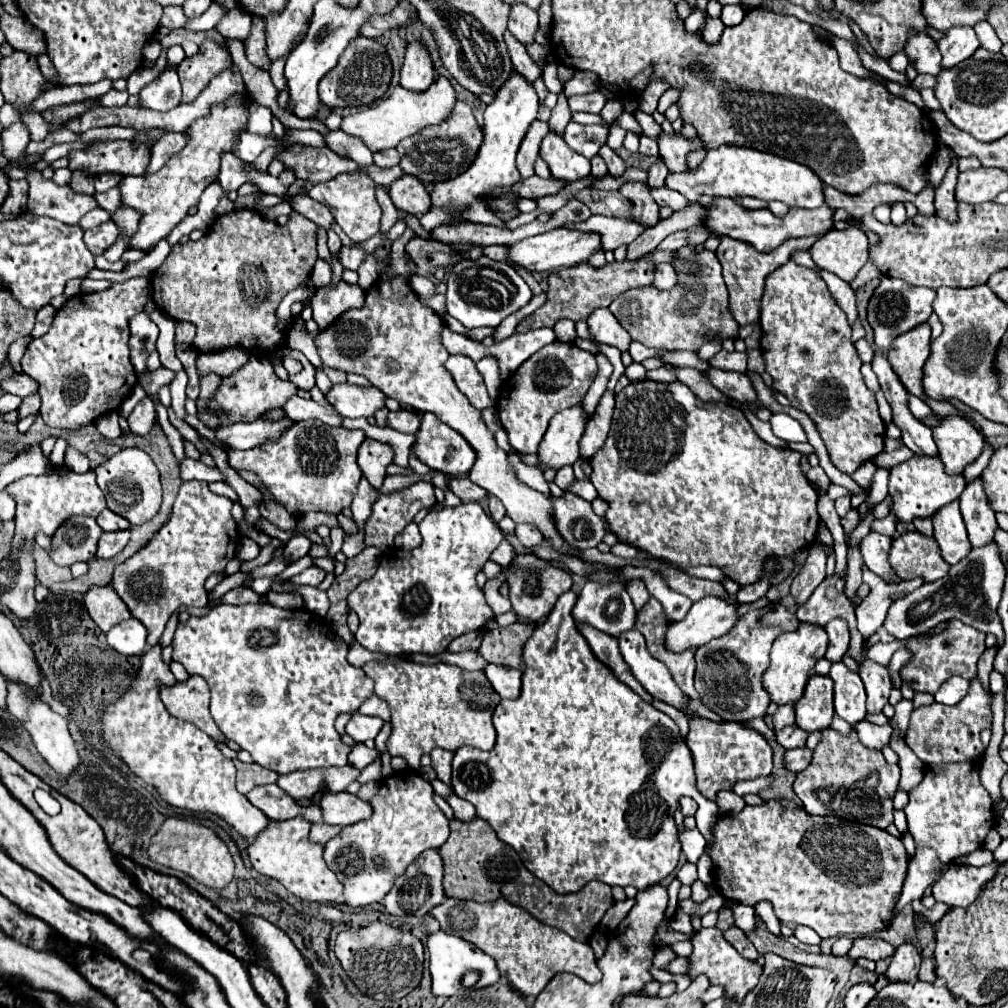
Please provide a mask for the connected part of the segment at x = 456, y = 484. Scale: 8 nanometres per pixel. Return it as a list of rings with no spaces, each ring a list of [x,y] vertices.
[[[453,477],[449,481],[449,489],[465,503],[465,501],[481,501],[485,499],[485,489],[481,489],[479,485],[473,485],[473,481],[469,481],[467,477]]]

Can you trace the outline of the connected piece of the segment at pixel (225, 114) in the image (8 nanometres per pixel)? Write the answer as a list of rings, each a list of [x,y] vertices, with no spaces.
[[[237,99],[229,101],[229,105],[217,105],[213,113],[201,121],[195,121],[189,129],[189,143],[185,149],[169,159],[165,167],[157,173],[145,173],[139,177],[123,177],[119,183],[121,203],[125,207],[141,213],[137,233],[133,233],[129,241],[129,249],[151,249],[161,239],[165,239],[173,227],[187,215],[187,209],[199,205],[199,197],[207,185],[217,181],[221,153],[231,151],[235,133],[247,129],[247,107],[249,101]]]

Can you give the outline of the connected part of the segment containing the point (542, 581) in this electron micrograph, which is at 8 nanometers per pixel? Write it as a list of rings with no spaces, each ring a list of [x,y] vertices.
[[[521,553],[515,555],[509,569],[507,569],[507,579],[505,583],[509,585],[509,599],[517,615],[529,619],[529,621],[539,621],[547,617],[557,601],[557,597],[565,591],[571,589],[573,581],[567,571],[561,571],[559,567],[551,565],[549,561],[537,557],[535,553]]]

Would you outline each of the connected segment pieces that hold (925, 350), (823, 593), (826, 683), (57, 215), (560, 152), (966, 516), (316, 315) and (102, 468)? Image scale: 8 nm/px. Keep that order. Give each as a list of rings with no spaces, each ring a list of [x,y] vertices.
[[[921,323],[909,333],[903,333],[899,339],[893,341],[889,349],[889,363],[893,371],[899,375],[901,383],[909,389],[911,395],[921,397],[927,403],[931,403],[931,397],[925,395],[919,377],[923,377],[923,365],[929,353],[931,353],[931,327],[927,323]]]
[[[831,575],[811,593],[811,597],[797,609],[799,621],[809,621],[817,625],[827,625],[833,617],[847,617],[849,629],[857,629],[855,611],[845,597],[845,577]]]
[[[813,673],[805,685],[803,697],[795,703],[795,723],[809,733],[827,729],[833,713],[833,679],[829,675]]]
[[[29,171],[29,211],[49,215],[61,223],[77,225],[79,219],[97,207],[93,195],[75,193],[71,187],[59,187],[51,179],[43,181],[39,171]]]
[[[547,133],[545,139],[541,141],[541,157],[549,165],[553,177],[559,177],[559,179],[577,181],[591,173],[589,159],[575,153],[563,141],[563,137],[559,137],[555,133]]]
[[[981,477],[973,479],[965,487],[965,493],[961,493],[959,501],[961,501],[961,515],[967,525],[967,533],[973,547],[981,547],[993,541],[997,521],[993,509],[989,507],[989,497],[985,493],[983,479]]]
[[[343,279],[337,283],[327,283],[319,287],[311,299],[313,319],[317,321],[319,329],[329,325],[333,317],[339,317],[345,309],[361,307],[365,301],[365,291],[359,285],[351,285]]]
[[[125,447],[113,457],[109,457],[105,463],[101,463],[95,469],[97,485],[107,497],[107,507],[125,517],[131,525],[141,525],[157,515],[161,505],[161,481],[159,481],[159,469],[153,465],[151,457],[139,449],[139,447]]]

